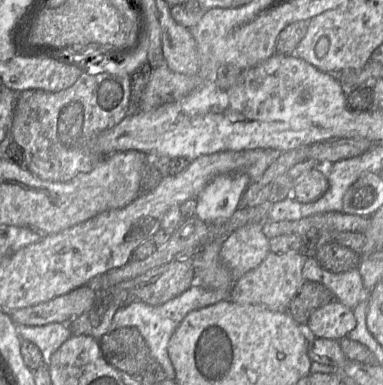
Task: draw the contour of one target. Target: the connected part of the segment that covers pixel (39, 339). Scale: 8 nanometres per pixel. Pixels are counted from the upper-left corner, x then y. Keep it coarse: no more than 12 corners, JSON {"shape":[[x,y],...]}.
{"shape":[[68,323],[16,325],[38,346],[45,366],[73,334]]}

